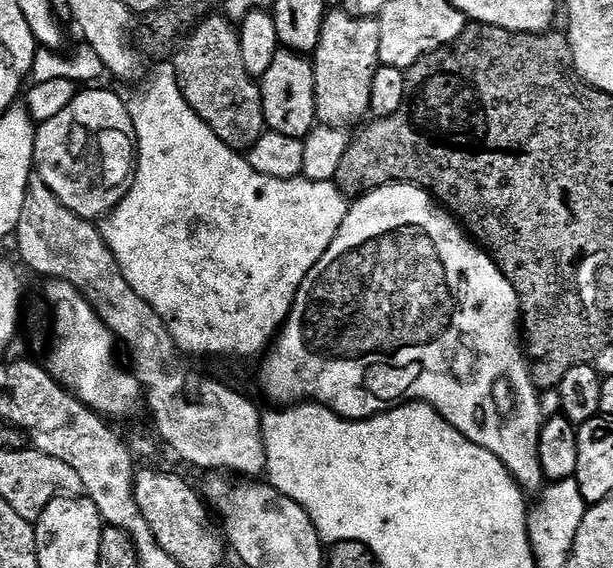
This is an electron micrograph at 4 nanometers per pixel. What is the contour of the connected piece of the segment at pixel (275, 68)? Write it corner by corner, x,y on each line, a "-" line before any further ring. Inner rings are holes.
280,47
261,78
259,90
263,96
261,116
267,120
266,128
270,132
305,139
316,128
315,67
304,54

